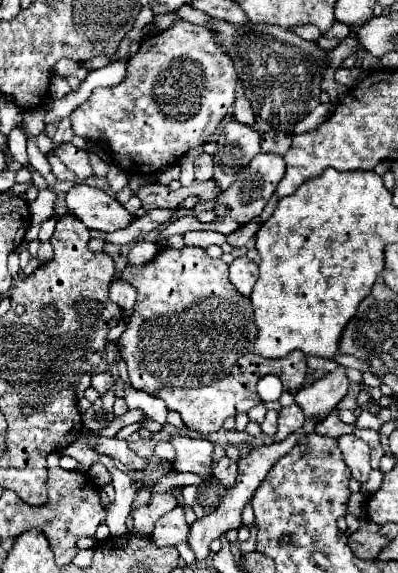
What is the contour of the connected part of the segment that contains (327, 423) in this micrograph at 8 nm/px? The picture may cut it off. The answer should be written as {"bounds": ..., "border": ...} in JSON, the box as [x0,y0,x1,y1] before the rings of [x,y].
{"bounds":[315,409,356,437],"border":[[[337,409],[335,411],[331,411],[325,419],[323,419],[323,423],[319,423],[317,427],[315,427],[315,431],[319,433],[319,435],[331,435],[331,437],[341,437],[343,433],[351,433],[355,429],[356,425],[347,425],[347,423],[343,423],[341,419],[339,419],[339,413],[337,413]]]}

